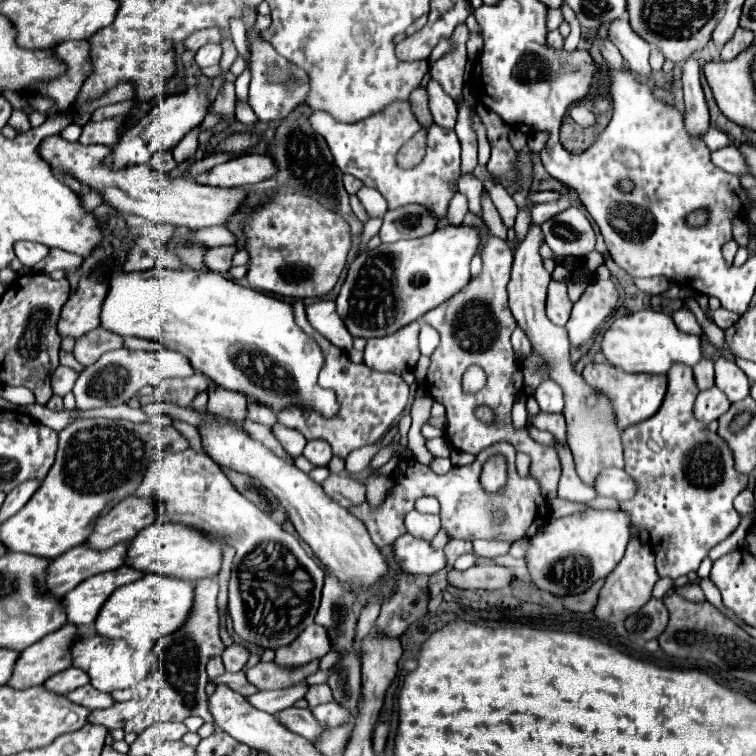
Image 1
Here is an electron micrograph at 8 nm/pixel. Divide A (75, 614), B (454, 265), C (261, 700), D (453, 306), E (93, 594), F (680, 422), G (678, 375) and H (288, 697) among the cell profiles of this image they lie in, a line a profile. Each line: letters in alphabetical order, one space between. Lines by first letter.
A E
B
C H
D
F G

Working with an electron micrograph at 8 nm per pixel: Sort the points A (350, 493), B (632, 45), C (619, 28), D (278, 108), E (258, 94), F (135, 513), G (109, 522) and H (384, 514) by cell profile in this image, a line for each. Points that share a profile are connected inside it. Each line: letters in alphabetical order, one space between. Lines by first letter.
A
B C
D E
F G
H

